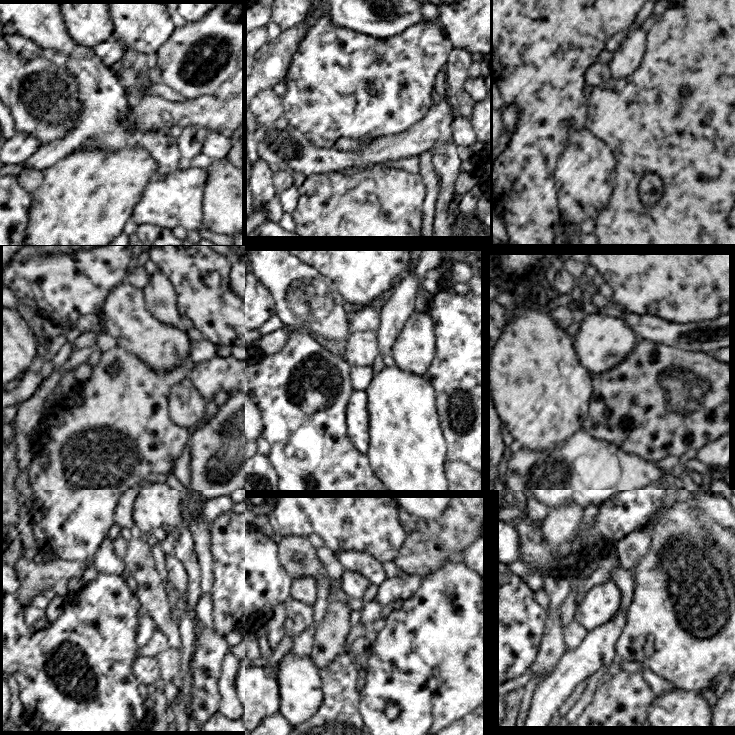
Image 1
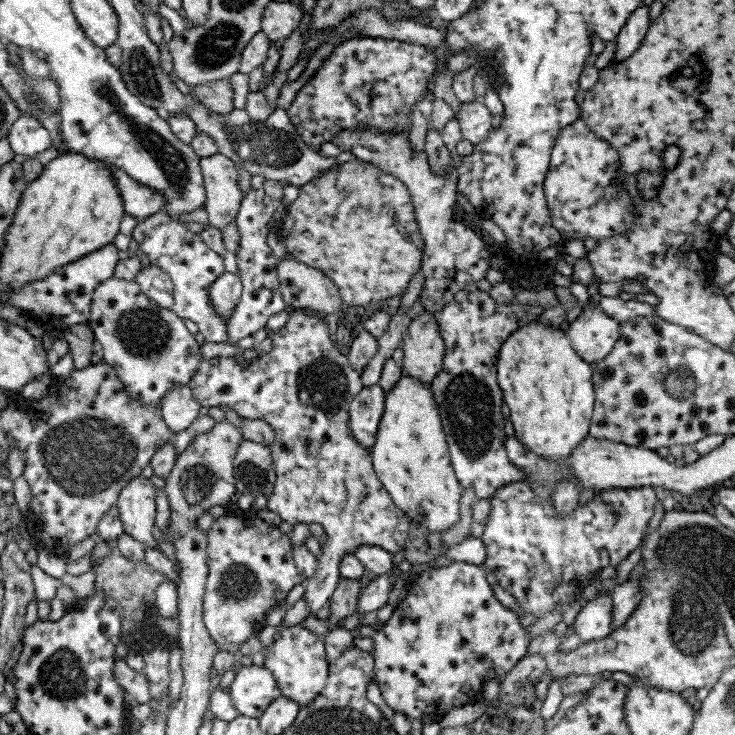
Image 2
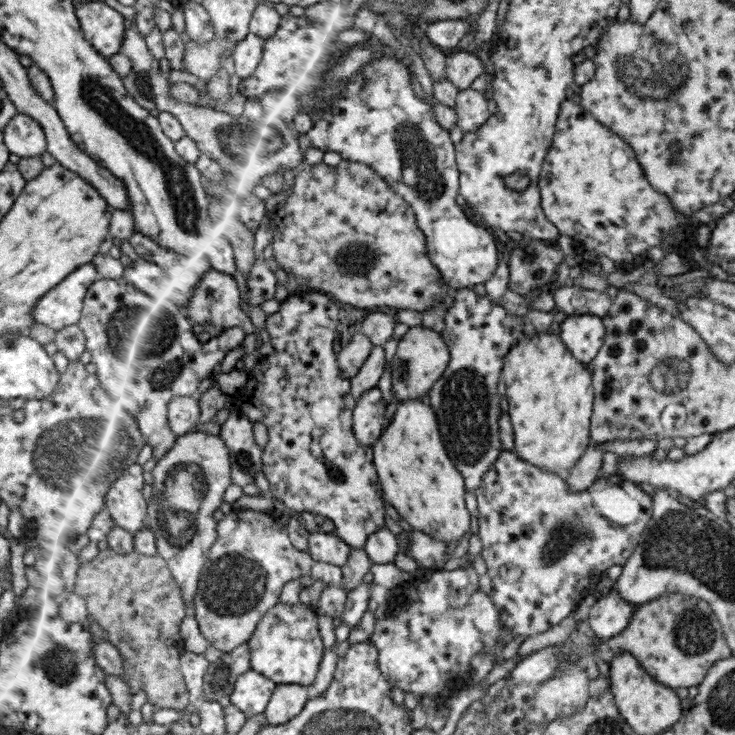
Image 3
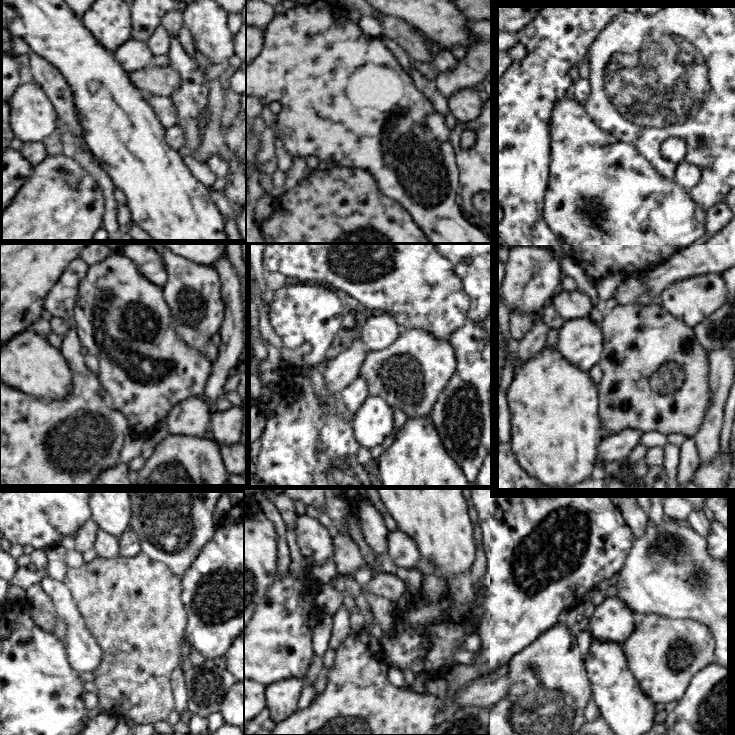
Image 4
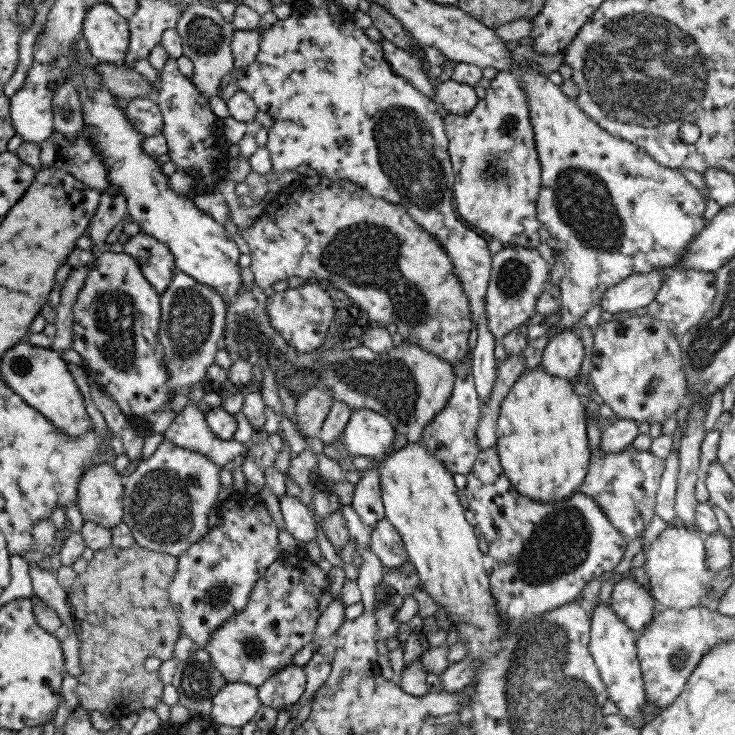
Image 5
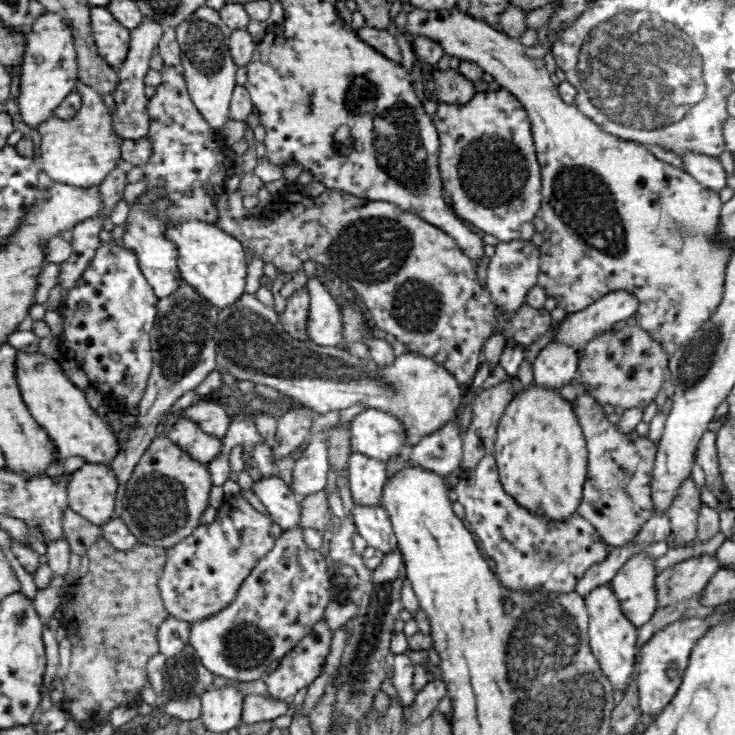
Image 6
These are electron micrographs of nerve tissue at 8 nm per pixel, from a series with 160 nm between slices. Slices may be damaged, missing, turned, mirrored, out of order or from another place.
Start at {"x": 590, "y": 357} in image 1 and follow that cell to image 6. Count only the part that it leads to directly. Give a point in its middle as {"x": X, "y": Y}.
{"x": 557, "y": 364}

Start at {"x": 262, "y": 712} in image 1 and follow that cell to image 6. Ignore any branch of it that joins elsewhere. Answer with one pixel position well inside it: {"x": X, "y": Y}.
{"x": 220, "y": 708}

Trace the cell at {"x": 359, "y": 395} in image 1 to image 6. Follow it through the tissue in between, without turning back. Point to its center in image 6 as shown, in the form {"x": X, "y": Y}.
{"x": 375, "y": 434}

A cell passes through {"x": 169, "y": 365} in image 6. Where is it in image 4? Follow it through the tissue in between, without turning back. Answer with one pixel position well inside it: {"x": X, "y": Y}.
{"x": 193, "y": 292}

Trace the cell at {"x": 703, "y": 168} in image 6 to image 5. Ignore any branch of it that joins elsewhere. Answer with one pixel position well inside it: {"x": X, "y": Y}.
{"x": 721, "y": 185}

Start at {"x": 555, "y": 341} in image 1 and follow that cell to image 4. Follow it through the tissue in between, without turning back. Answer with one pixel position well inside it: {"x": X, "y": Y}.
{"x": 556, "y": 432}

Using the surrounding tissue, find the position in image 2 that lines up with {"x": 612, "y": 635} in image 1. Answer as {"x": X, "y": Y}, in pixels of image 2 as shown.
{"x": 604, "y": 645}

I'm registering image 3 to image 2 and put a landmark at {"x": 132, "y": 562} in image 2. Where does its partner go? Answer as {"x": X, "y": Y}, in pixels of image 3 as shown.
{"x": 134, "y": 558}

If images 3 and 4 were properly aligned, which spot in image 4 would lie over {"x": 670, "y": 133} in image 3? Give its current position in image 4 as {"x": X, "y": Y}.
{"x": 677, "y": 144}

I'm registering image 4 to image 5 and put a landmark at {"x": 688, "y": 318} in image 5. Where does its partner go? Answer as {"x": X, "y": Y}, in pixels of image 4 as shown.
{"x": 696, "y": 315}

